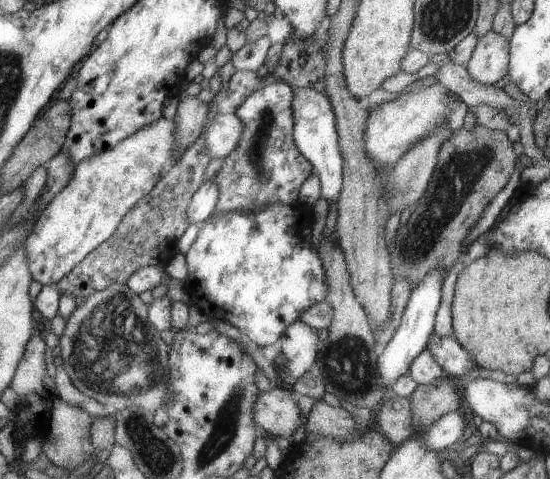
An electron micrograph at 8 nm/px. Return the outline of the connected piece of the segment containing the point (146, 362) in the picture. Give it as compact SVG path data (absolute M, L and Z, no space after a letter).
M113 285L86 297L84 304L76 308L66 320L65 329L59 337L57 353L63 360L73 383L85 395L111 407L115 412L129 407L154 413L157 407L171 399L169 385L169 345L161 340L161 333L148 319L148 305L128 287Z

